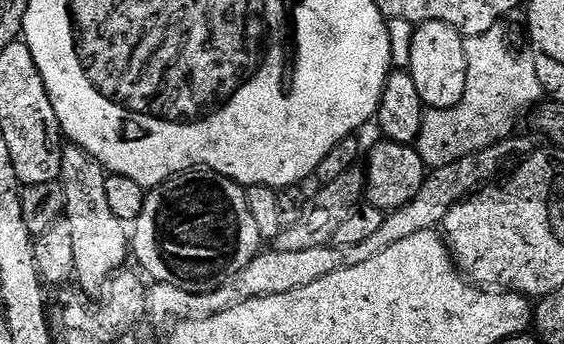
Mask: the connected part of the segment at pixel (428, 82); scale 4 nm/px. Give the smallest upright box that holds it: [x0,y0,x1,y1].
[408,21,466,111]

